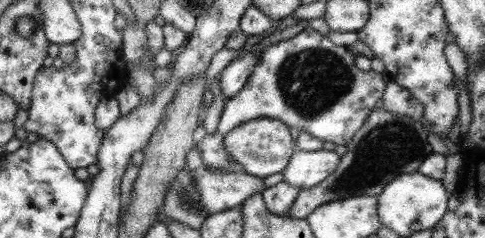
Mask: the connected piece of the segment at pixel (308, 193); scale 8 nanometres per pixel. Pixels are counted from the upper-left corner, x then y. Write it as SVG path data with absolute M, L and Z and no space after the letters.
M382 108L373 110L345 145L346 152L340 156L336 169L319 185L301 189L291 208L284 214L285 218L305 219L314 208L333 200L361 195L376 197L395 176L417 171L422 160L432 153L427 143L427 133L419 120L397 116Z

